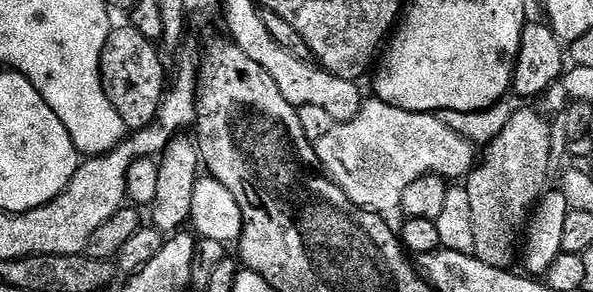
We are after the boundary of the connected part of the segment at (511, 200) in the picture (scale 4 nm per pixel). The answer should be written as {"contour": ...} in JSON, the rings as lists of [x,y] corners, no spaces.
{"contour":[[[516,108],[504,130],[485,145],[475,168],[465,178],[469,207],[473,207],[474,256],[491,267],[510,270],[514,266],[515,248],[520,248],[521,234],[533,207],[548,188],[551,125],[546,120],[538,108]]]}

